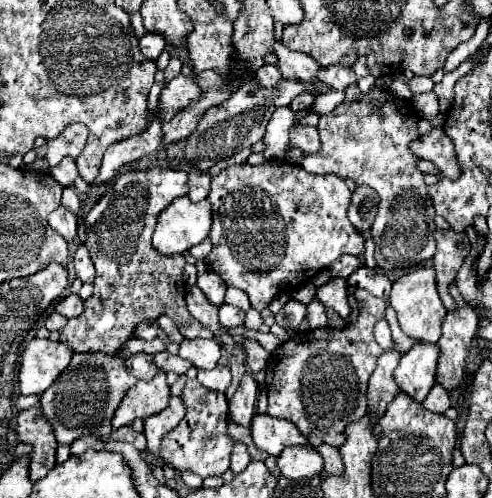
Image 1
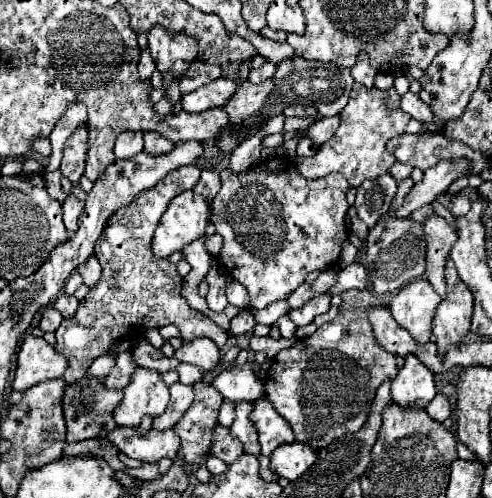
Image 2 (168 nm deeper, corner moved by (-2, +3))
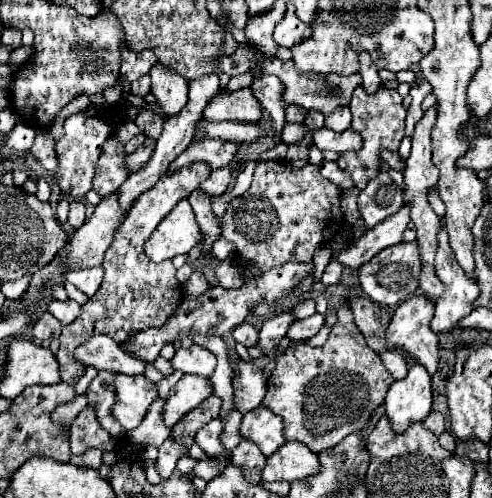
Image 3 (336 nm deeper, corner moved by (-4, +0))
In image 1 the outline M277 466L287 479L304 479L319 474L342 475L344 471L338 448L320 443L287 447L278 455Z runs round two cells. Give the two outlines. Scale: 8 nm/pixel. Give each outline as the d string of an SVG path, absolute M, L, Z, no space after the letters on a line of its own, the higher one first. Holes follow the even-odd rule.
M307 443L284 449L278 455L277 466L287 479L298 480L324 474L323 457Z
M320 443L314 448L323 457L324 476L343 474L344 466L338 448L330 446L328 443Z

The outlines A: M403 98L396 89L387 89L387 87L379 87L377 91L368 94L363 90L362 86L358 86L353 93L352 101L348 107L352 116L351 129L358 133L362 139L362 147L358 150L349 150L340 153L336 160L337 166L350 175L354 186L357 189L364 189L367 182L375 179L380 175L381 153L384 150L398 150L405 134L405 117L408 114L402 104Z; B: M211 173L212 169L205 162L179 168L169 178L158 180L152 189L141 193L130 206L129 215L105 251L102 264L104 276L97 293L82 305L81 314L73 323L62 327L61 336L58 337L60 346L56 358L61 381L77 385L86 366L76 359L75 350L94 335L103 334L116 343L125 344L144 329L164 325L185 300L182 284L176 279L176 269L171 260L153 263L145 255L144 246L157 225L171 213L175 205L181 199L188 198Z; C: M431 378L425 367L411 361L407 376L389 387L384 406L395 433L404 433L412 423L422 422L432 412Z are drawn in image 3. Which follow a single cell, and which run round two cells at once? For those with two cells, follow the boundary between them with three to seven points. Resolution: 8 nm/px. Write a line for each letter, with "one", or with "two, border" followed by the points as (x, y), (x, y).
A: one
B: one
C: one

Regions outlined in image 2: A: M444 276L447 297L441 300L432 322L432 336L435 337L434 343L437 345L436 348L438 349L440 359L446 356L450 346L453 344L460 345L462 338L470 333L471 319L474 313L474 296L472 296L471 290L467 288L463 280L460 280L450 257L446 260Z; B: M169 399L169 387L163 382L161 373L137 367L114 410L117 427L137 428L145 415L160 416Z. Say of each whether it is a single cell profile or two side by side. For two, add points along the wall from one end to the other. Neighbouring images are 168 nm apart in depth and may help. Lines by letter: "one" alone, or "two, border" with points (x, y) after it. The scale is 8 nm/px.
A: one
B: one

